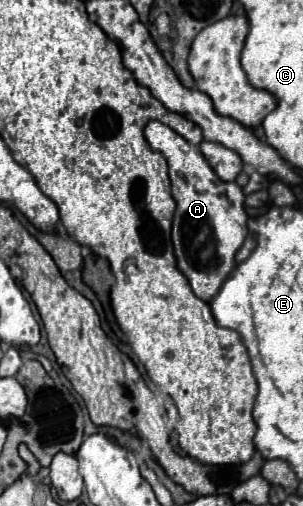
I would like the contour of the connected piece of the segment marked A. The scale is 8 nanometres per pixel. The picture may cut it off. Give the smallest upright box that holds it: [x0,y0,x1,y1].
[144,120,248,302]

